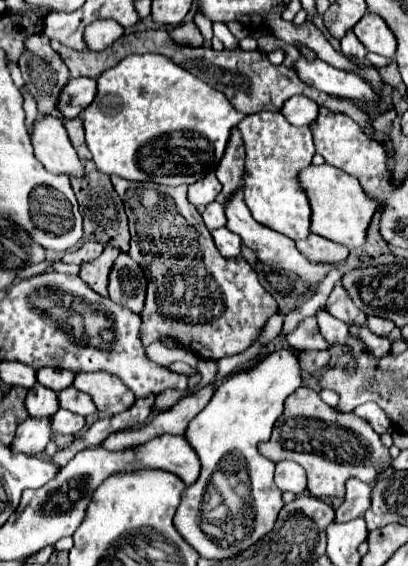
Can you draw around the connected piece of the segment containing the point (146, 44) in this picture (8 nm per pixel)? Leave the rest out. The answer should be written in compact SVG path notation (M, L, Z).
M155 30L155 32L137 32L137 34L129 34L121 36L119 40L115 40L111 46L107 46L105 50L93 52L93 50L85 50L85 52L77 52L71 48L65 48L63 44L51 40L51 48L55 52L59 52L59 56L63 58L63 62L67 64L69 72L73 78L79 76L87 76L87 78L97 78L101 72L105 72L107 68L115 66L117 62L121 62L123 58L127 58L129 54L145 54L145 52L157 52L167 56L169 60L173 60L177 66L187 68L187 72L191 72L197 78L203 78L207 84L213 84L213 88L217 88L219 92L223 92L227 96L227 100L233 104L233 108L237 108L243 114L253 114L259 110L281 110L283 102L289 100L295 94L303 94L311 100L315 100L319 106L325 106L333 112L343 112L347 116L351 116L353 120L357 120L357 124L361 122L365 134L371 132L369 126L369 116L353 102L349 100L337 100L335 96L325 96L323 92L317 92L315 88L309 88L293 70L285 68L285 66L273 66L265 52L255 50L255 52L245 52L241 48L237 50L213 50L207 46L199 46L199 48L191 48L191 46L181 46L173 40L169 40L169 34L165 30Z

